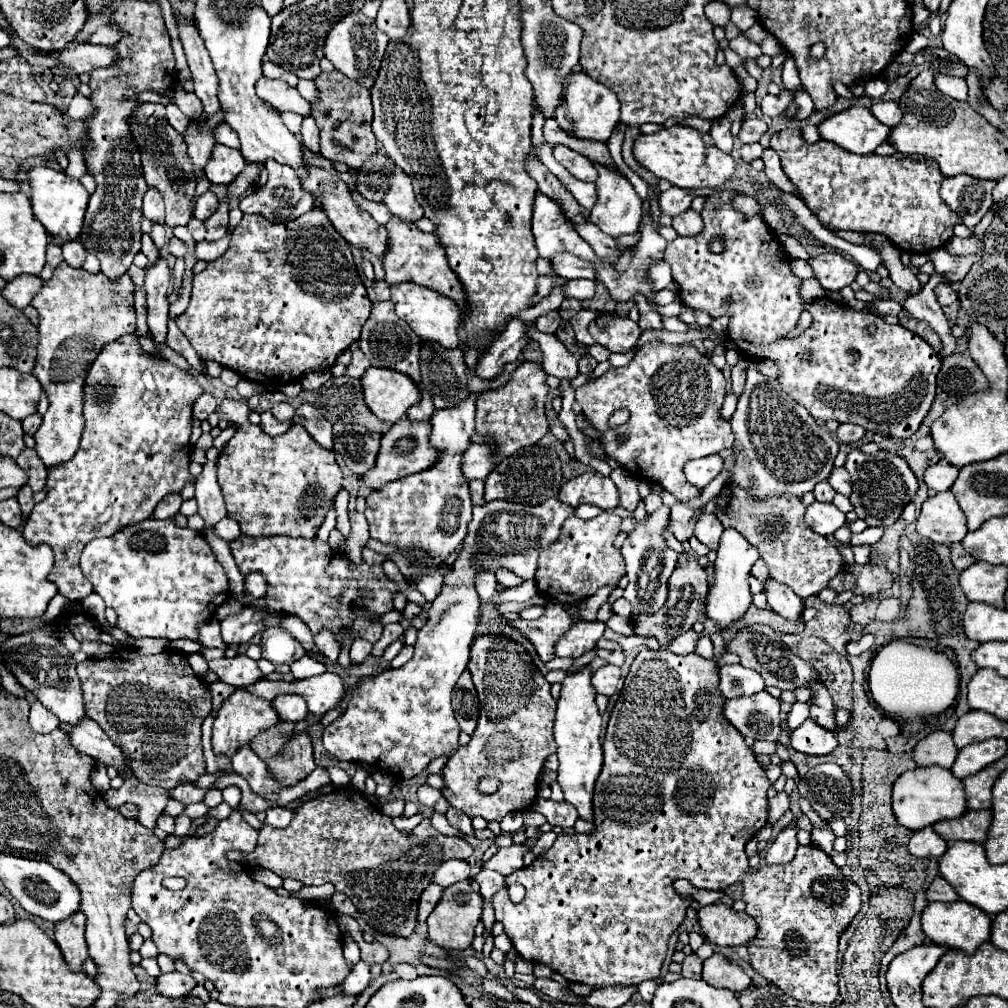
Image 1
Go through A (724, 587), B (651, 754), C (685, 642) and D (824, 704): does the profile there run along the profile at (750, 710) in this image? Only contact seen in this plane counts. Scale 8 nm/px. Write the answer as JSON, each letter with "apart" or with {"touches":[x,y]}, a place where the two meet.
{"A":"apart","B":{"touches":[728,720]},"C":"apart","D":"apart"}

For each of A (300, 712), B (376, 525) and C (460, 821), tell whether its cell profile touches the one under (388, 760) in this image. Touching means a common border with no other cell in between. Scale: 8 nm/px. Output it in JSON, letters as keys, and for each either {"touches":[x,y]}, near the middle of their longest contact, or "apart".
{"A":"apart","B":{"touches":[468,524]},"C":"apart"}

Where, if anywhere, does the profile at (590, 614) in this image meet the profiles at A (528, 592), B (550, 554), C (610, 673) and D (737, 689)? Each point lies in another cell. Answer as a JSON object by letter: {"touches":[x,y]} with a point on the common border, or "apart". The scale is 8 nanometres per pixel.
{"A":"apart","B":{"touches":[599,589]},"C":"apart","D":"apart"}

